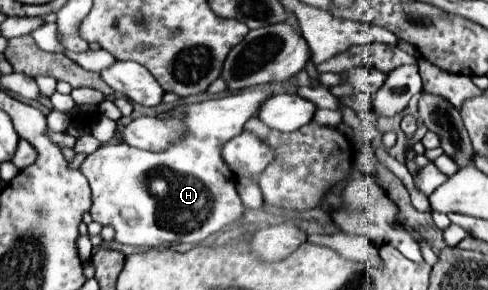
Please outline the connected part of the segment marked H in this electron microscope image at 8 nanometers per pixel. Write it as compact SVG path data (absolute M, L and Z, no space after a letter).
M245 90L237 94L225 94L199 104L187 104L175 112L161 112L157 118L181 120L185 124L185 136L173 146L161 152L149 152L139 148L127 148L127 144L103 144L99 150L89 154L81 164L81 172L89 180L93 192L93 206L89 214L99 224L111 224L115 228L115 240L133 246L165 246L173 242L199 244L223 226L239 220L245 212L241 198L235 190L235 176L221 158L221 148L233 136L243 132L243 124L255 116L261 102L269 96L263 90Z

